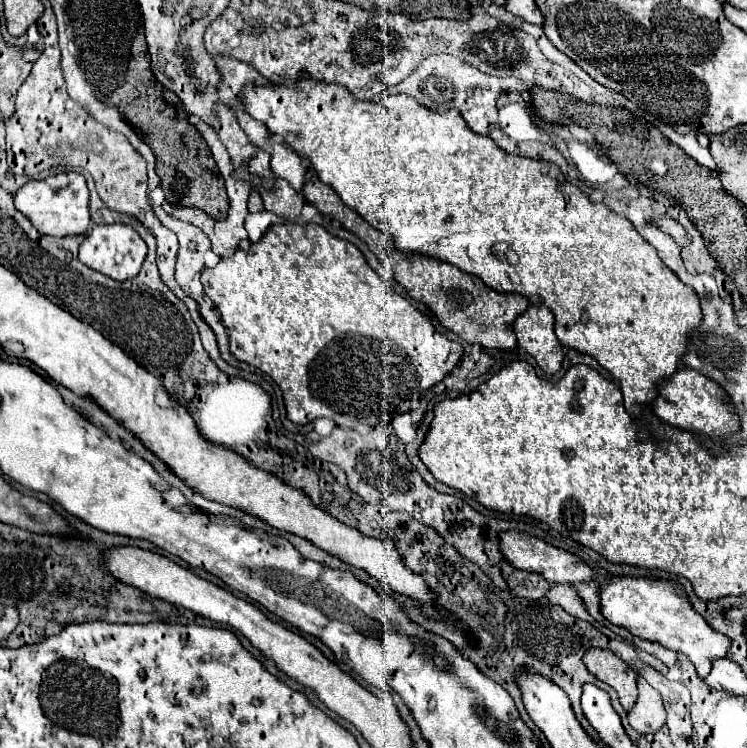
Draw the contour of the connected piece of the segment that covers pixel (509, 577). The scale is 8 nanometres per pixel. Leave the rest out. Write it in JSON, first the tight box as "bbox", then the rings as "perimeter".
{"bbox":[501,562,549,600],"perimeter":[[[503,562],[501,570],[503,570],[503,578],[509,584],[509,590],[515,596],[521,596],[527,600],[541,600],[549,592],[549,582],[539,574],[515,570],[509,562]]]}

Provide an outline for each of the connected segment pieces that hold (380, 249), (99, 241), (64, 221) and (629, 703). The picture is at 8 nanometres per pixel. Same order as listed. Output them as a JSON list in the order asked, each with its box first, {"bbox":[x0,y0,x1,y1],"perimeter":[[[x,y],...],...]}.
[{"bbox":[303,176,529,350],"perimeter":[[[313,176],[305,184],[303,192],[307,202],[313,204],[321,214],[337,218],[347,230],[351,230],[355,236],[367,242],[369,248],[379,256],[379,260],[391,264],[395,280],[407,290],[407,294],[413,300],[427,304],[433,310],[433,314],[439,318],[441,326],[459,334],[469,344],[481,344],[485,348],[503,348],[503,350],[511,350],[517,346],[513,322],[519,314],[523,314],[529,308],[529,302],[525,296],[495,292],[493,288],[485,286],[477,276],[465,274],[449,262],[443,262],[431,256],[421,256],[415,252],[399,252],[393,246],[393,238],[389,234],[383,234],[383,230],[371,226],[355,210],[347,208],[339,198],[339,194],[331,186],[323,184],[319,176]]]},{"bbox":[79,224,147,280],"perimeter":[[[95,224],[91,234],[83,240],[83,244],[79,248],[79,260],[85,266],[89,266],[113,280],[125,280],[125,278],[133,278],[135,274],[139,274],[145,254],[147,254],[147,244],[141,240],[141,236],[129,224]]]},{"bbox":[15,172,91,236],"perimeter":[[[61,172],[45,180],[31,180],[15,194],[15,208],[21,210],[31,224],[47,236],[73,236],[85,234],[91,224],[89,214],[89,190],[83,174],[79,172]]]},{"bbox":[583,648,637,712],"perimeter":[[[591,648],[583,656],[583,662],[595,678],[607,682],[609,686],[613,686],[617,690],[621,706],[627,712],[635,706],[635,702],[637,702],[637,674],[617,654],[613,654],[611,650]]]}]

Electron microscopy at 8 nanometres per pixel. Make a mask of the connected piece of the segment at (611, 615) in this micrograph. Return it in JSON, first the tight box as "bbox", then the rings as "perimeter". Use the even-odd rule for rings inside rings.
{"bbox":[601,576,731,678],"perimeter":[[[609,576],[601,590],[601,614],[609,622],[627,628],[633,636],[659,642],[673,652],[685,654],[695,664],[695,670],[701,678],[707,678],[713,660],[727,658],[731,650],[731,638],[715,632],[707,620],[693,610],[685,588],[671,580]]]}

